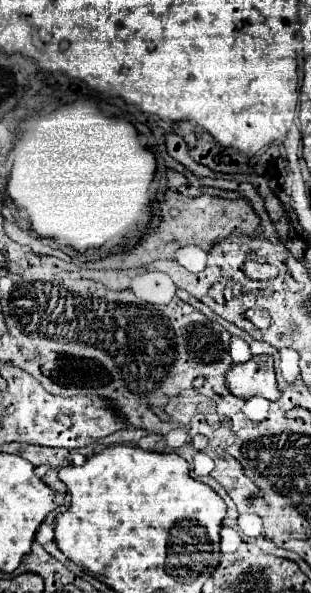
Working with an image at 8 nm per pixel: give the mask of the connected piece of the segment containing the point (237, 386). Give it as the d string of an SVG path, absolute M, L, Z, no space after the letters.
M267 354L253 356L249 362L235 364L227 370L227 386L239 398L263 396L267 400L279 400L277 378L273 370L273 358Z

